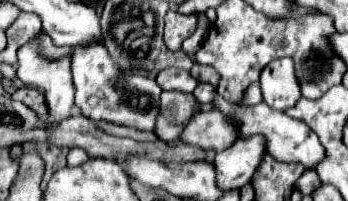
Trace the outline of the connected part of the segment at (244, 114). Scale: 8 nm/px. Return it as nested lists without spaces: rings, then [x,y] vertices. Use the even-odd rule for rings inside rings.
[[[217,96],[215,98],[215,106],[217,106],[219,112],[235,116],[241,122],[239,136],[263,134],[265,140],[267,140],[267,154],[271,154],[279,162],[303,164],[307,170],[315,170],[317,164],[325,158],[325,148],[321,146],[321,142],[315,136],[315,132],[311,132],[311,128],[307,128],[307,124],[303,124],[301,120],[289,118],[285,112],[273,110],[265,102],[261,102],[257,106],[239,106],[239,104],[229,104],[227,100],[223,100],[221,96]]]

